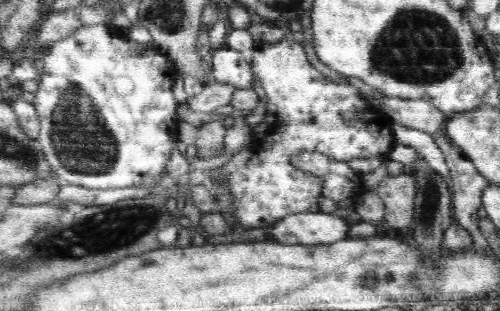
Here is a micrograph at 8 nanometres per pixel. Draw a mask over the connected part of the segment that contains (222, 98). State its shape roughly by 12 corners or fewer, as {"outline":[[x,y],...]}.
{"outline":[[215,80],[186,98],[191,111],[216,114],[231,102],[235,85]]}

